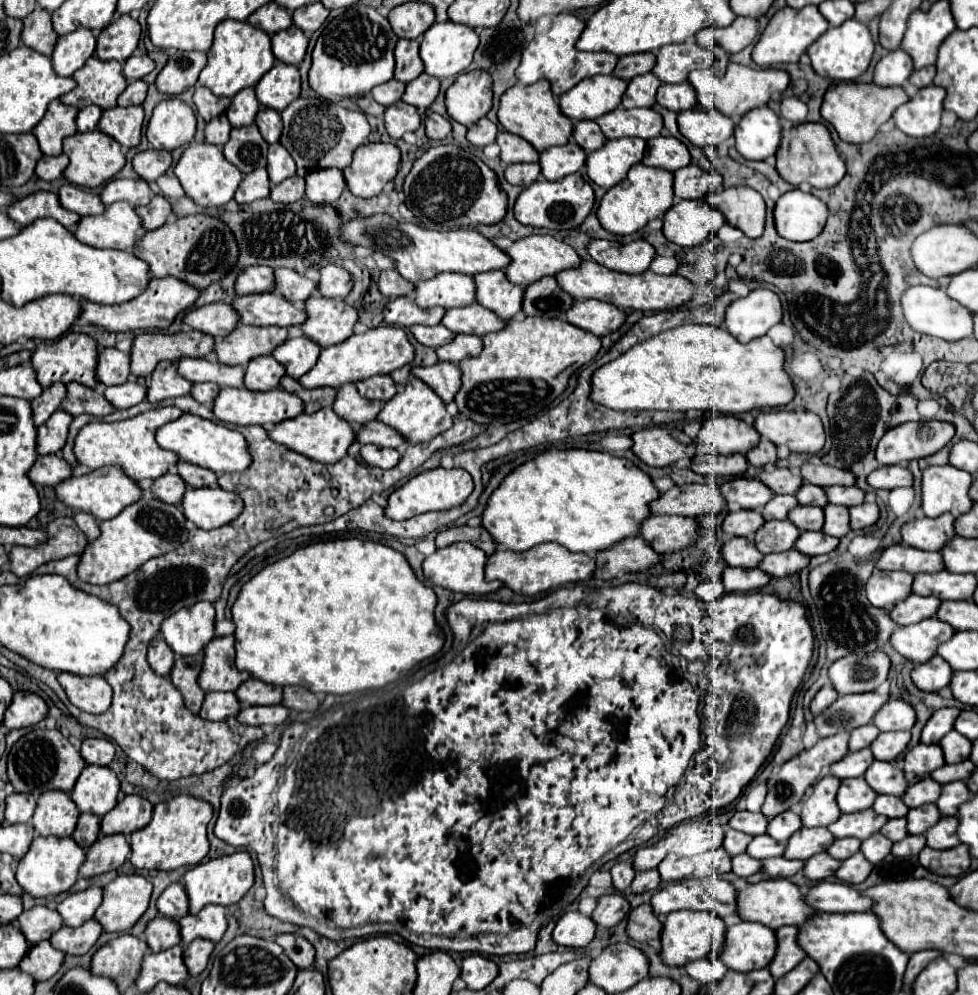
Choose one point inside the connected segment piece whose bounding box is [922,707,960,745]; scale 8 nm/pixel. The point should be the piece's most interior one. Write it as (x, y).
(942, 721)

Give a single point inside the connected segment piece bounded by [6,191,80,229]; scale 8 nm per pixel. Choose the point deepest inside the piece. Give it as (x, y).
(25, 211)

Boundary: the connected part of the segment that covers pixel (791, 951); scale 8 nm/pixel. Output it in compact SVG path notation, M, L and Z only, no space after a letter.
M780 927L776 929L776 955L772 965L768 965L774 979L780 979L788 971L792 971L798 961L806 957L806 953L796 945L796 927Z

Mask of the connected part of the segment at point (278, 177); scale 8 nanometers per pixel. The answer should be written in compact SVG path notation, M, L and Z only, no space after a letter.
M270 145L268 149L268 177L276 185L296 173L296 163L292 161L290 153L280 145Z

